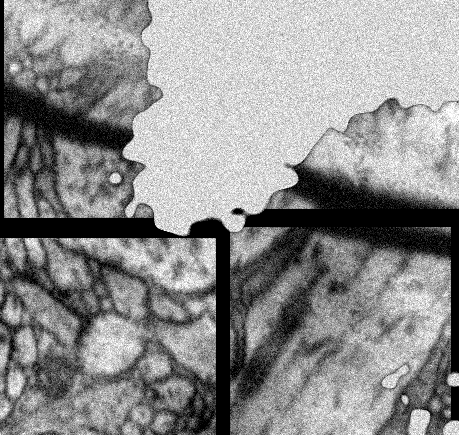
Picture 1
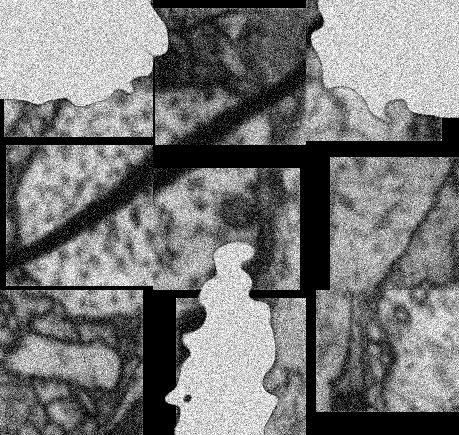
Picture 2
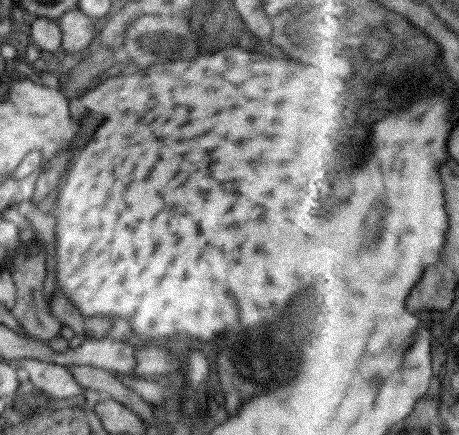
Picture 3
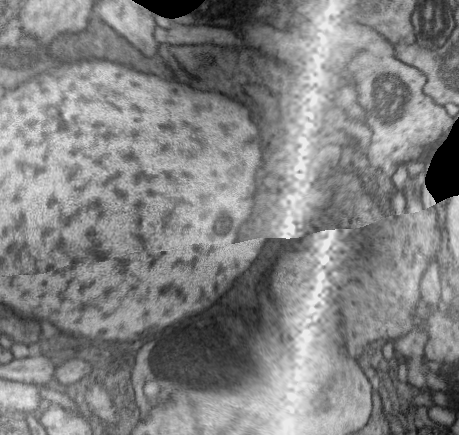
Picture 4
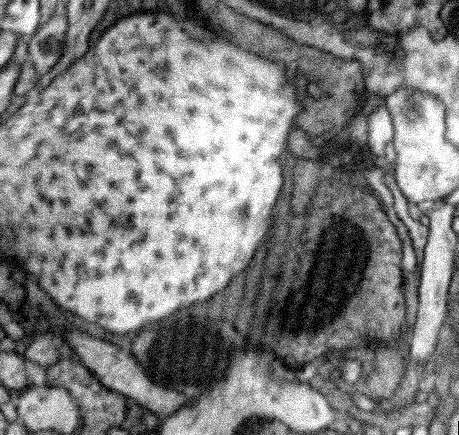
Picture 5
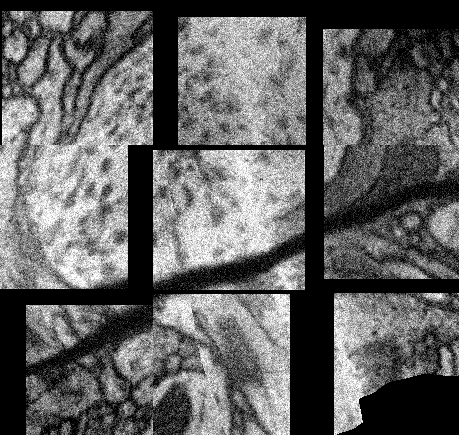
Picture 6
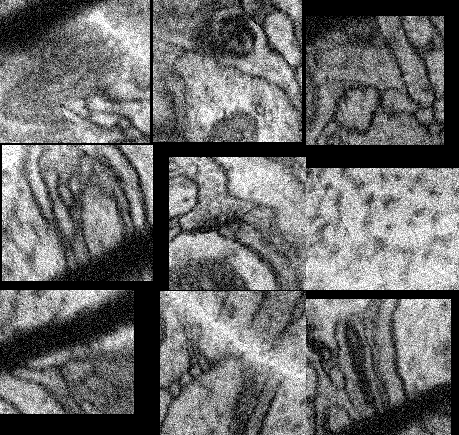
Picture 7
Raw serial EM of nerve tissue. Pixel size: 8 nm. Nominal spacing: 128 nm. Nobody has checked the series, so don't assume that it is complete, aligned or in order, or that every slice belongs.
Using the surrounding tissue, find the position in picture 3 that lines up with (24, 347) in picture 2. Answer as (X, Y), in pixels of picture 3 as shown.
(87, 376)

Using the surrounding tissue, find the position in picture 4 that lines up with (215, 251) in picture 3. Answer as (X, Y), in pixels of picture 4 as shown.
(165, 261)

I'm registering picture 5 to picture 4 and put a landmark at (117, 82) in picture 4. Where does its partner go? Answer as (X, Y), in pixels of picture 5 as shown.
(139, 42)

